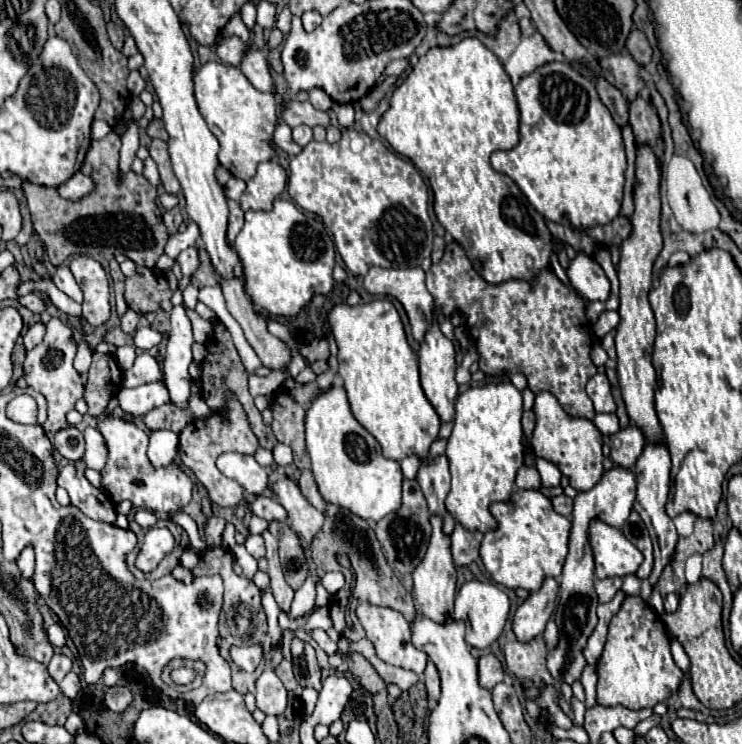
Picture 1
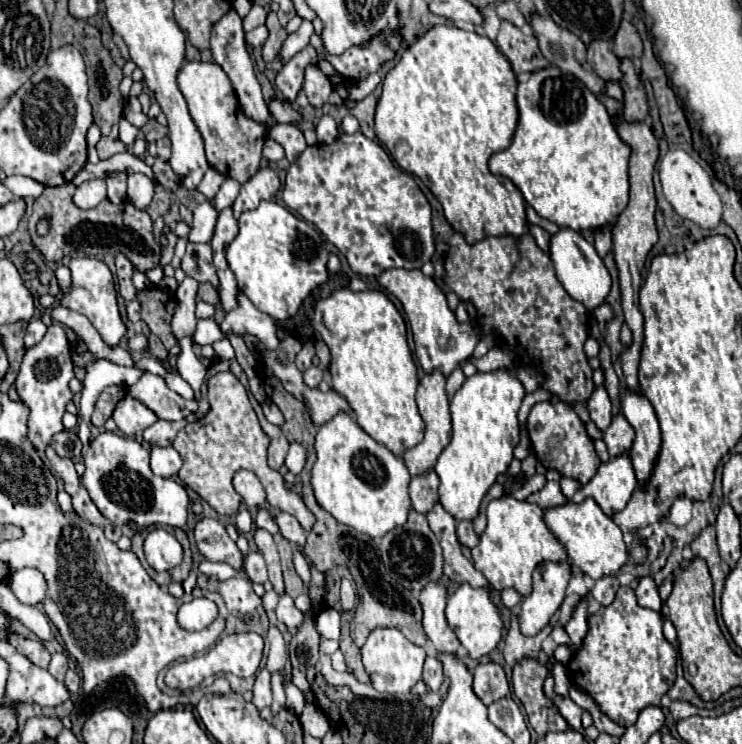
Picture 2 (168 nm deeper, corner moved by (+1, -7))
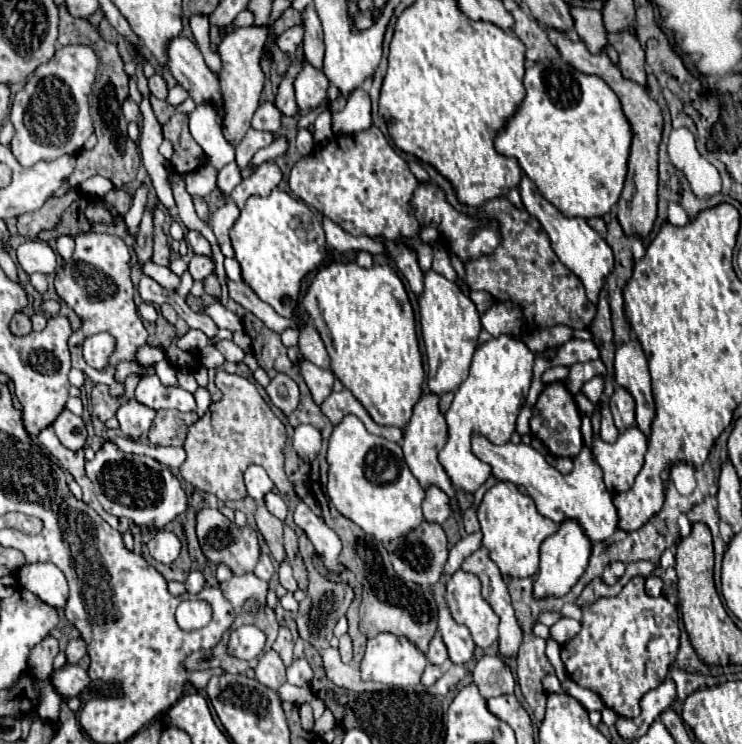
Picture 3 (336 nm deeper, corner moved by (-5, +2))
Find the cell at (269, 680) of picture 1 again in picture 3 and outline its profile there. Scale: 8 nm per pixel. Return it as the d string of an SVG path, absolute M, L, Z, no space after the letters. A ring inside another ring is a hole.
M272 649L260 655L260 661L254 671L256 671L256 679L270 689L278 689L282 683L286 683L286 667L280 655Z

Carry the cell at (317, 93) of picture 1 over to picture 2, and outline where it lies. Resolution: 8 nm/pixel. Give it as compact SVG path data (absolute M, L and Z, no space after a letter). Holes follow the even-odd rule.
M310 66L310 68L306 70L304 92L306 92L306 96L308 96L312 108L322 108L322 106L328 102L332 90L334 90L334 88L332 88L330 80L328 80L316 66Z

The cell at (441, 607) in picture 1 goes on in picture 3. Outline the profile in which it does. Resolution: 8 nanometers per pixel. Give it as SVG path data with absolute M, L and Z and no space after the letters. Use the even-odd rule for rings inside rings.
M444 607L438 611L438 629L442 633L442 639L448 647L448 657L452 663L468 663L472 657L474 657L474 641L472 641L472 635L468 631L468 627L464 625L458 625L450 611Z

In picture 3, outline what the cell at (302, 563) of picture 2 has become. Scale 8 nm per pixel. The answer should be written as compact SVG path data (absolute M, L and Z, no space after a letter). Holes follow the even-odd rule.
M268 493L268 495L266 495L266 507L268 507L270 513L276 515L278 519L282 519L282 521L286 519L288 507L286 503L284 503L284 499L282 499L278 493Z

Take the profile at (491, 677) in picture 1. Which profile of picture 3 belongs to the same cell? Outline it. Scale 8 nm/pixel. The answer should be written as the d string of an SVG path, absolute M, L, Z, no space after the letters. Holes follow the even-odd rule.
M484 655L476 667L474 667L474 683L480 689L480 695L484 699L490 697L498 697L498 695L506 695L506 693L514 693L514 677L508 669L508 665L496 655Z

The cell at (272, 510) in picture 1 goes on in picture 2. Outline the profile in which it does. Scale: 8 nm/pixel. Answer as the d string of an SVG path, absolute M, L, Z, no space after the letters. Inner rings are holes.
M280 512L274 520L276 520L278 528L280 528L280 534L282 534L286 540L290 540L290 542L294 542L294 544L298 544L298 546L304 546L304 542L306 542L306 532L304 532L304 528L298 524L298 520L296 520L294 516Z

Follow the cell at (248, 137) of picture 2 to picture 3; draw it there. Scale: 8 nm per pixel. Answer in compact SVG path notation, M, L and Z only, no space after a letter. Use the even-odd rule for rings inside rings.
M178 35L168 41L166 45L166 55L168 55L168 69L174 75L174 79L190 91L190 97L196 103L202 101L214 101L220 103L220 79L214 75L196 47L190 39Z

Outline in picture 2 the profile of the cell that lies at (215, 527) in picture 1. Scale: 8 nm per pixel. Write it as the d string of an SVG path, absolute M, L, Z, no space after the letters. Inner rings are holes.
M214 518L200 520L194 528L194 536L196 536L196 546L204 554L204 558L212 562L226 562L240 572L242 554L236 542L232 542L230 536L226 534L226 528L220 520Z

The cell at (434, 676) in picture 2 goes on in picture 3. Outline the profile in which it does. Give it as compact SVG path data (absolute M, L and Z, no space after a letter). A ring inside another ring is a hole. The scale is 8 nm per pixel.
M436 631L436 635L434 635L434 637L432 637L432 641L430 641L430 649L428 649L426 657L428 657L428 661L430 661L430 663L434 663L434 665L444 665L444 663L448 663L446 645L444 645L442 635L440 635L438 631Z

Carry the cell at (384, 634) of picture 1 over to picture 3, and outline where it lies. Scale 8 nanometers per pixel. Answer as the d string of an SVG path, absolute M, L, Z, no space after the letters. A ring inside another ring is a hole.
M382 633L368 641L364 659L360 663L360 677L362 681L376 681L384 685L396 685L396 687L408 687L420 683L422 671L426 667L426 657L410 641L404 637L394 637L390 633Z

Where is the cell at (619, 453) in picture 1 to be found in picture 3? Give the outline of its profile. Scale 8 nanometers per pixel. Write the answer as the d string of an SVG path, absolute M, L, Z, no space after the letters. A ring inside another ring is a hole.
M616 387L612 397L608 399L608 407L610 413L614 417L614 423L620 431L632 427L636 423L634 417L634 397L624 389L624 387Z

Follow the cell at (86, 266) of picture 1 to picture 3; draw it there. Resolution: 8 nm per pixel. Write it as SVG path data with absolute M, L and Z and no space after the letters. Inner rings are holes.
M84 233L76 235L74 255L64 261L64 267L54 277L54 287L58 297L80 317L82 327L70 335L68 347L72 353L72 367L84 371L94 383L104 383L114 399L124 395L124 383L114 379L120 361L136 361L136 351L146 345L146 329L134 305L134 287L130 281L130 251L126 243L116 235ZM108 331L116 337L116 351L110 365L104 371L90 369L82 357L82 341L90 333Z

